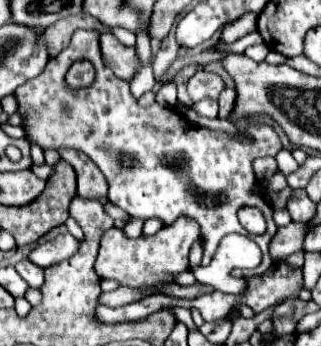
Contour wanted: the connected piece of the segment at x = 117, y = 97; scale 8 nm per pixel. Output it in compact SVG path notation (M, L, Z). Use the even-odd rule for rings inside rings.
M78 29L72 35L72 43L58 57L54 57L46 63L44 73L38 75L36 79L28 81L26 85L22 85L16 91L18 105L20 105L18 113L24 117L25 135L28 135L28 139L32 143L38 143L42 149L74 147L74 149L86 153L98 165L98 169L104 173L104 177L110 185L110 191L108 191L110 203L122 207L132 217L140 217L144 221L150 217L156 217L162 221L162 227L174 223L176 217L180 217L180 215L192 217L200 225L200 239L204 245L202 265L210 263L210 259L218 247L218 241L224 235L240 233L240 235L250 237L262 249L262 263L256 269L234 269L232 275L234 277L262 275L272 265L272 257L268 253L268 243L276 235L278 227L272 219L272 207L264 201L260 191L254 191L258 181L256 181L256 175L252 169L252 161L254 161L254 157L274 157L282 149L282 143L280 143L280 137L276 135L276 131L268 125L250 125L248 129L232 135L232 133L214 131L214 129L206 129L206 127L194 127L192 123L186 121L186 117L180 111L162 107L158 103L142 107L138 103L138 99L134 99L134 95L130 93L130 85L124 79L118 79L110 71L110 67L106 67L102 63L98 35L100 35L98 31ZM78 59L90 59L94 63L94 71L96 71L94 83L84 89L72 89L64 83L66 71ZM122 157L130 159L128 169L122 165ZM246 205L258 207L264 213L266 223L268 223L268 231L264 235L250 235L240 225L236 213L240 207L246 207Z

